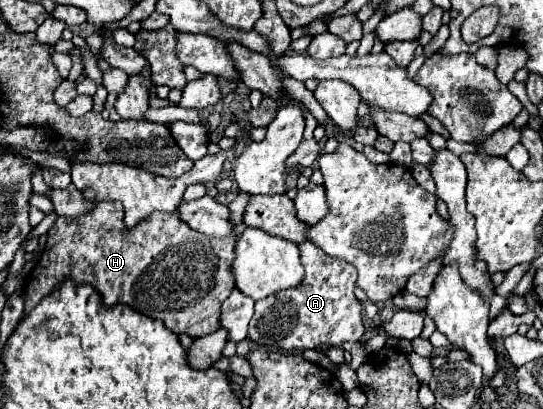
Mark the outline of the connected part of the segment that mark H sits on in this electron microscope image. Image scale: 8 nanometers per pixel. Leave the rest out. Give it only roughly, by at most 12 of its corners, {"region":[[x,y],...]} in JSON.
{"region":[[117,201],[59,217],[25,315],[63,279],[173,333],[221,327],[233,247]]}

